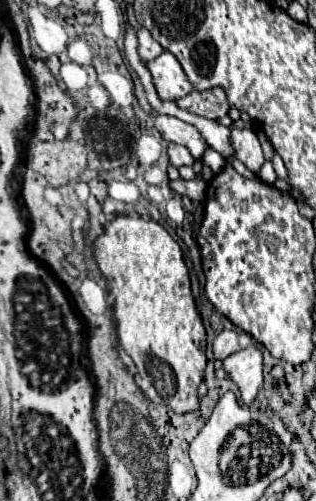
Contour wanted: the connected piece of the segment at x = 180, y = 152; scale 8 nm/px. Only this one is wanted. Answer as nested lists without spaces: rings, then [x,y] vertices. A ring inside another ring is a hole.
[[[170,144],[168,146],[168,156],[170,156],[170,164],[180,168],[180,166],[192,166],[196,160],[192,158],[192,154],[188,152],[188,148],[178,146],[178,144]]]

